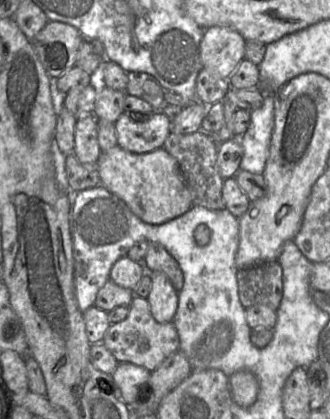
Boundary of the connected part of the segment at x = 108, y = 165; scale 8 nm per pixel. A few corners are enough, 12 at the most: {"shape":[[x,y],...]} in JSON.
{"shape":[[118,144],[97,162],[101,185],[143,222],[186,213],[193,195],[163,147]]}

